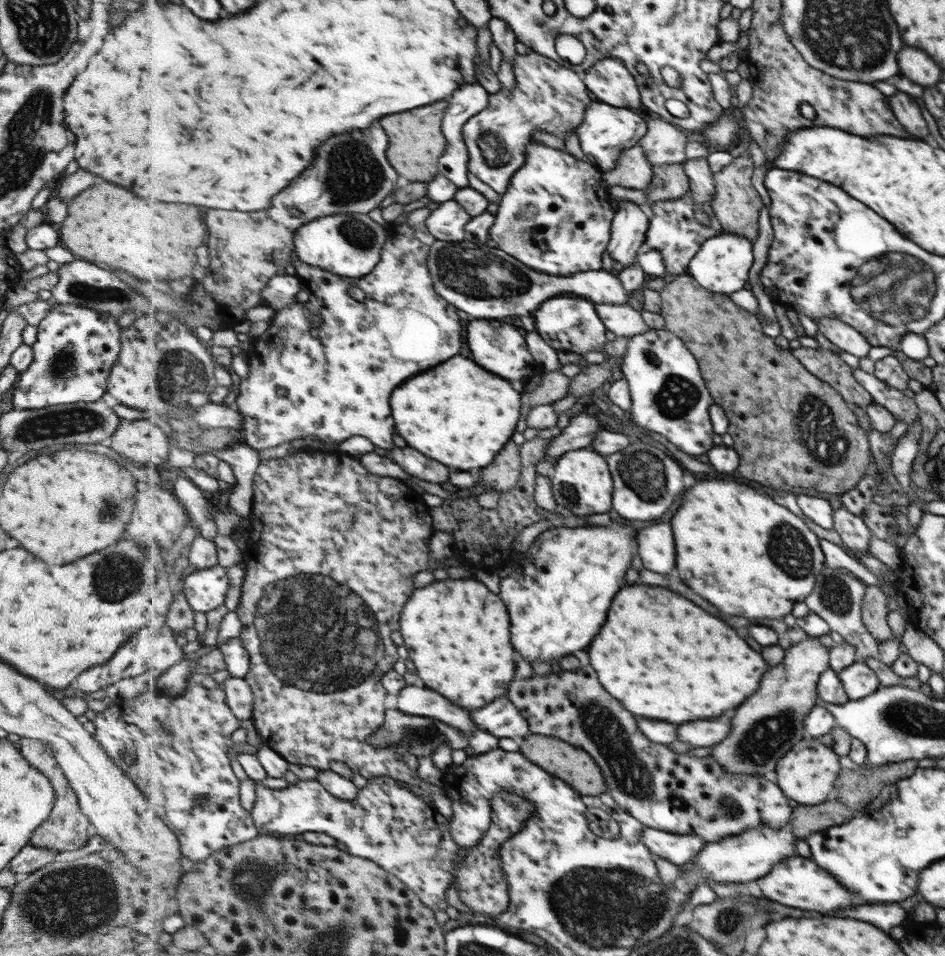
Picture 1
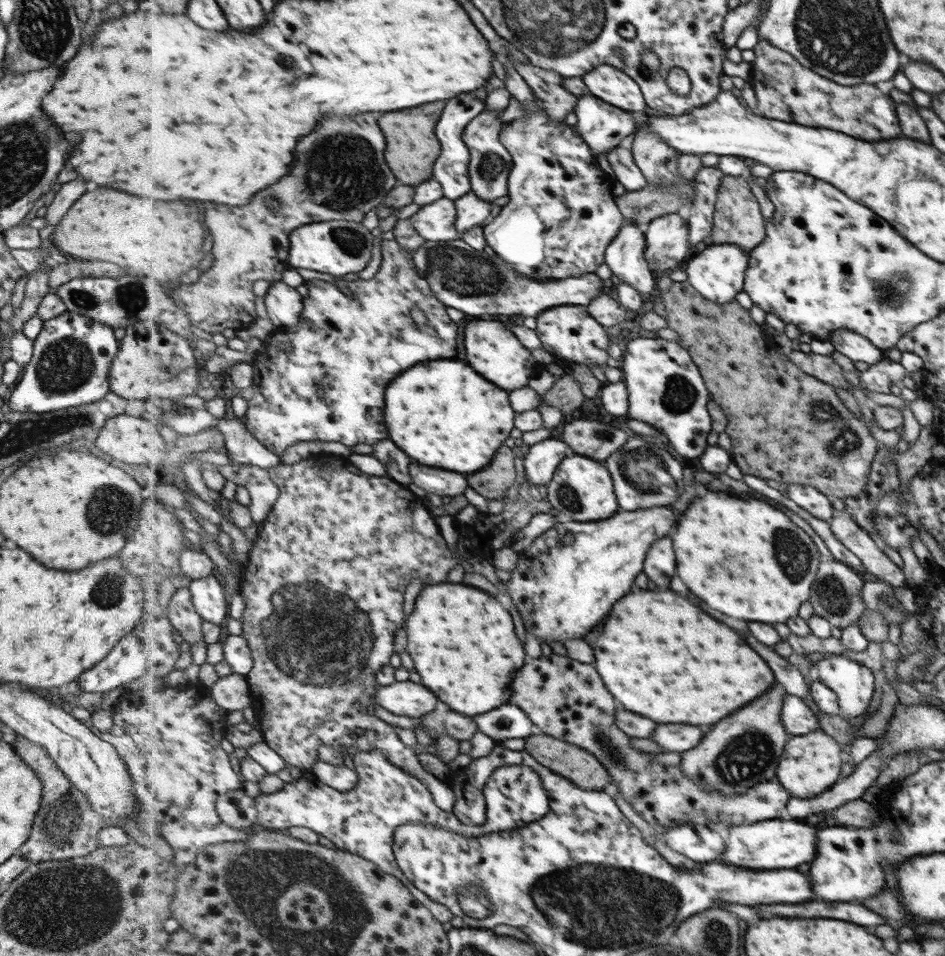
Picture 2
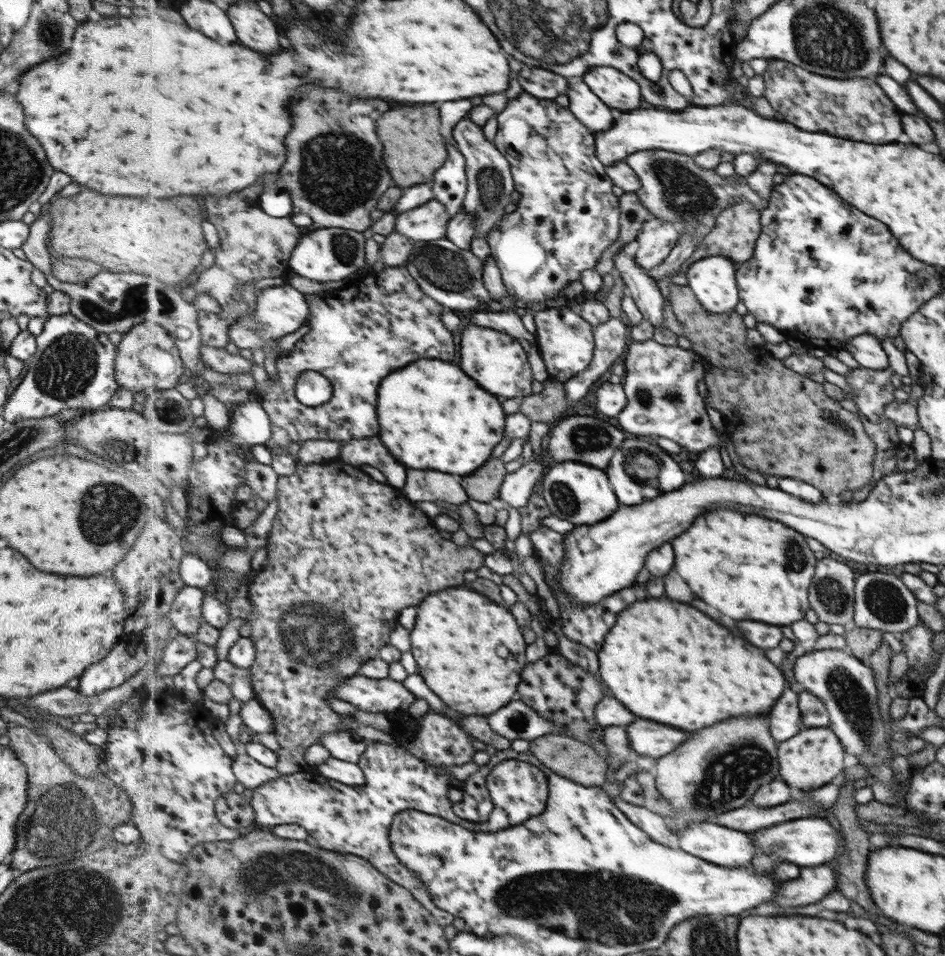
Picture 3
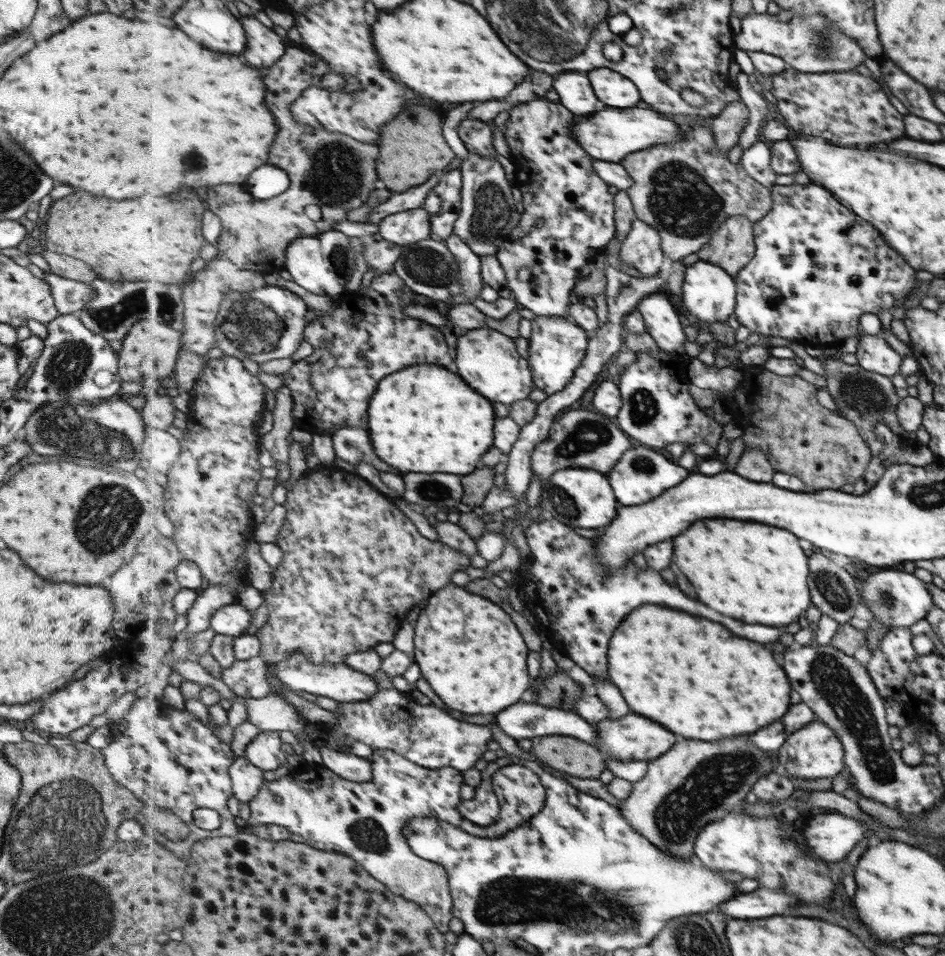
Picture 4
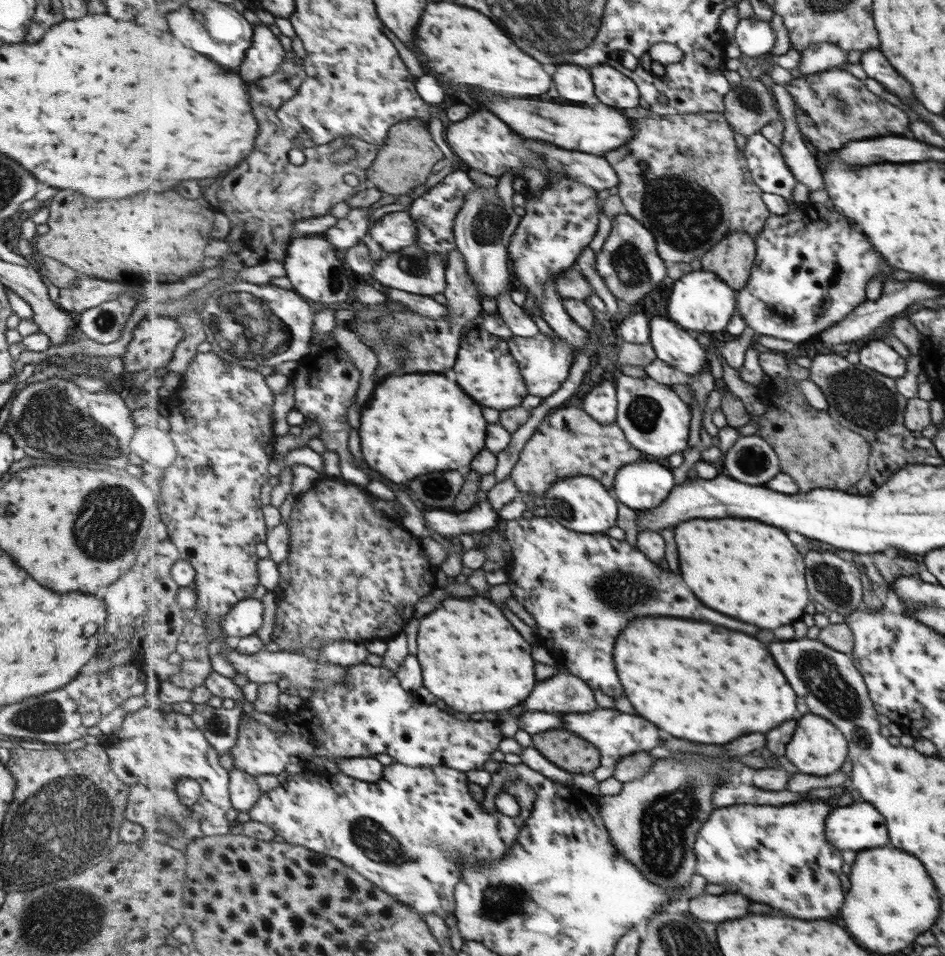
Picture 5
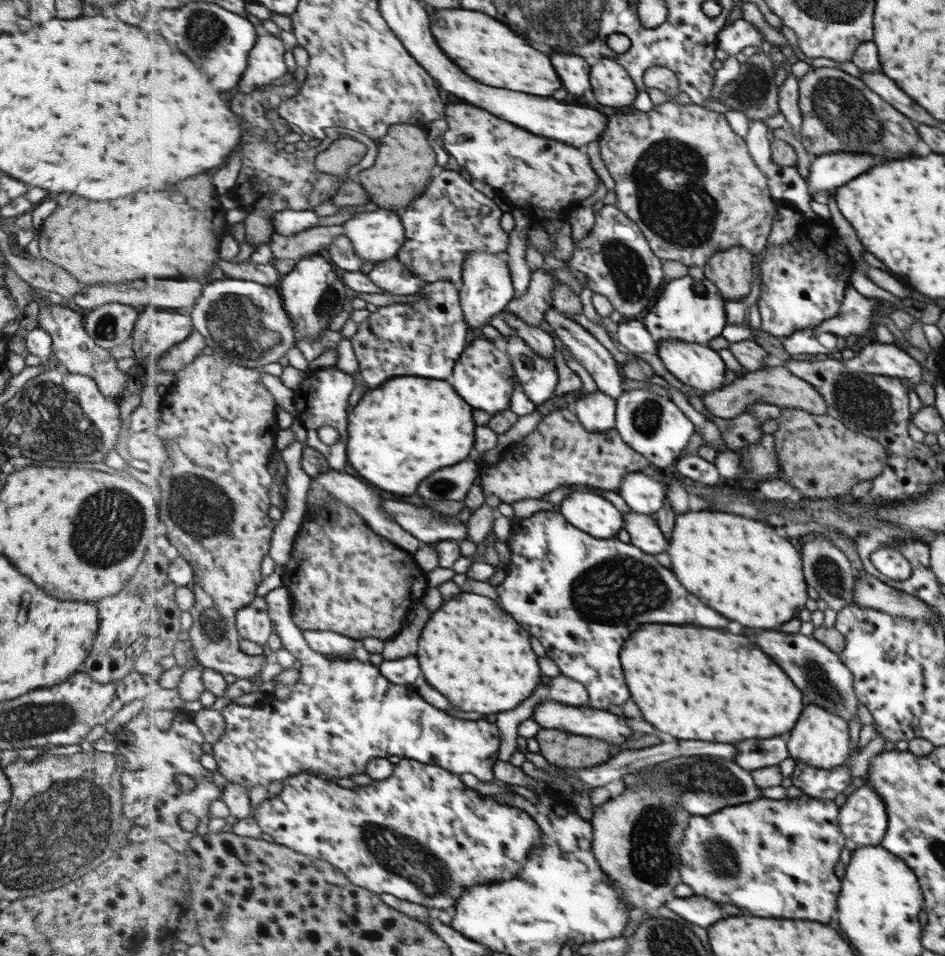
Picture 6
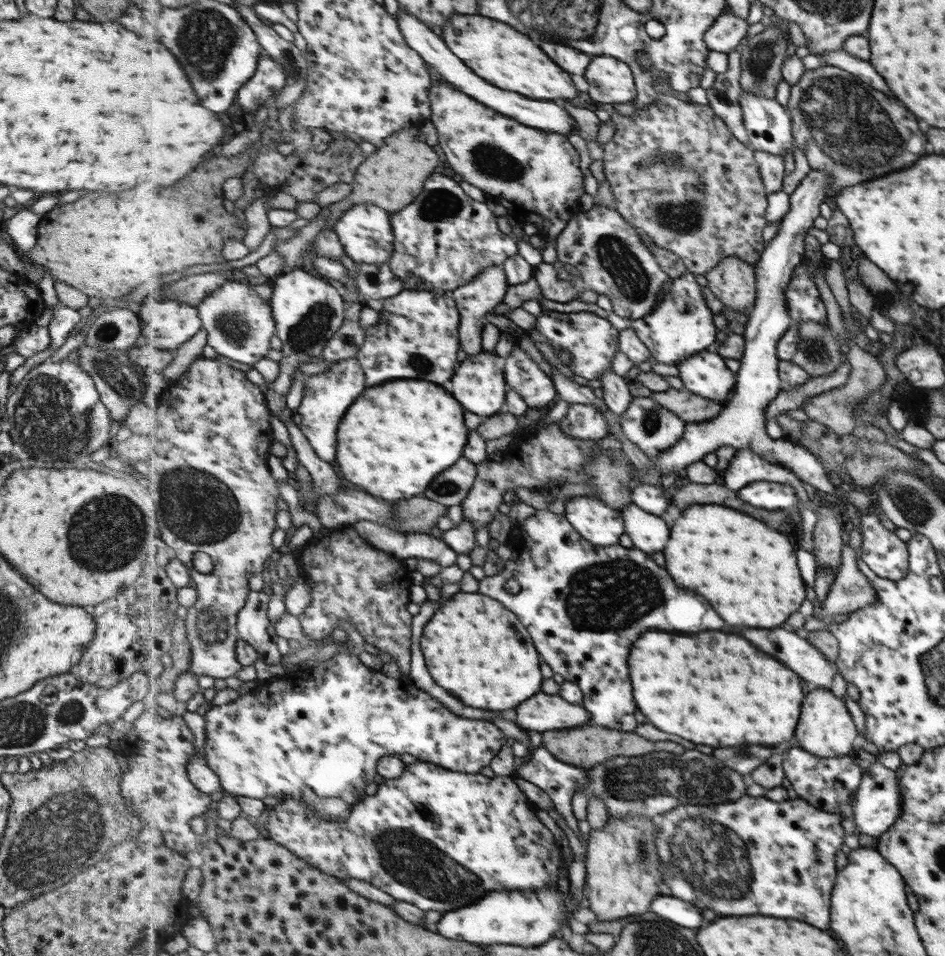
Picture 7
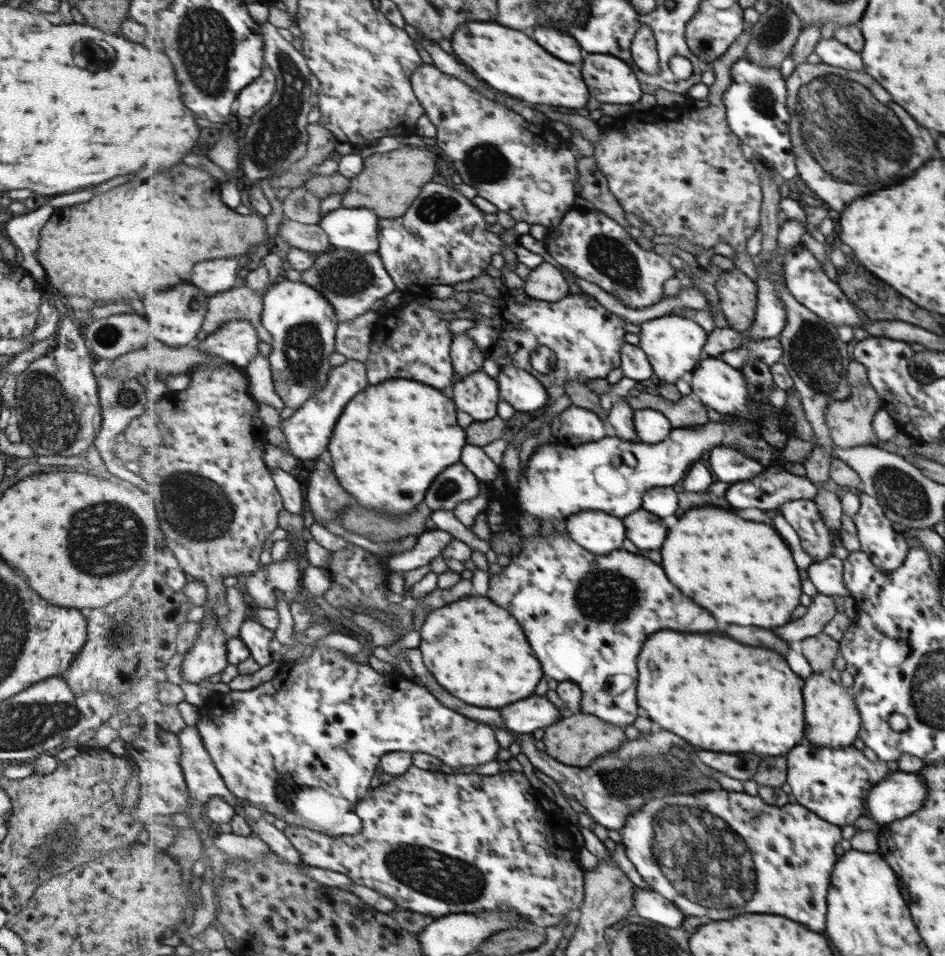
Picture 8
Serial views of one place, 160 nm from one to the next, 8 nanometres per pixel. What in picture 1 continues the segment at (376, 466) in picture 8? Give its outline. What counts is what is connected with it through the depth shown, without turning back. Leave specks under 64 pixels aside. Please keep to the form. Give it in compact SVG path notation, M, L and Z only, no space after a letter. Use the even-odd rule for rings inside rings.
M459 354L449 362L411 378L403 388L397 388L395 396L391 398L391 406L397 432L409 442L409 446L425 452L431 458L437 458L451 468L474 473L493 464L513 438L517 422L521 420L521 404L524 403L522 395L523 389L515 383L481 368L477 362Z

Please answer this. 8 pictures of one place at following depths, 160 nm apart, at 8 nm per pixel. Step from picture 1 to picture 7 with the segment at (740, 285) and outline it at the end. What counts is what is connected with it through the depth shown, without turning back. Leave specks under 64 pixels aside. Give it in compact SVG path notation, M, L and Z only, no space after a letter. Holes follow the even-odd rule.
M686 272L683 276L673 279L669 292L664 296L651 315L628 321L637 336L651 349L652 356L663 364L678 366L682 360L707 351L717 342L717 326L715 313L708 305L704 286L697 282L694 274Z

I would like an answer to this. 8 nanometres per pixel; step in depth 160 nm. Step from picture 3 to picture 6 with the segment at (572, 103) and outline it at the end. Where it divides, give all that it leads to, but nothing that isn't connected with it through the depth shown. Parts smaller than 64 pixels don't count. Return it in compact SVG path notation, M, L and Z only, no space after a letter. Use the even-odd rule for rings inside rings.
M555 54L555 56L551 56L551 60L553 60L555 68L559 68L559 76L563 76L563 84L567 86L567 90L571 94L581 96L587 90L591 90L591 82L589 82L591 66L585 58Z

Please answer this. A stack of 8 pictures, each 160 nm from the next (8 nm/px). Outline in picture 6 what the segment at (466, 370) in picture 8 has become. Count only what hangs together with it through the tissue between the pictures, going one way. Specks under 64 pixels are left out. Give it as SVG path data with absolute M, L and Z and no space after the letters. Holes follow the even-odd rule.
M487 251L470 252L465 260L464 283L460 289L460 295L470 328L480 330L482 326L489 325L489 320L495 315L501 314L517 297L512 272L506 262L506 257Z

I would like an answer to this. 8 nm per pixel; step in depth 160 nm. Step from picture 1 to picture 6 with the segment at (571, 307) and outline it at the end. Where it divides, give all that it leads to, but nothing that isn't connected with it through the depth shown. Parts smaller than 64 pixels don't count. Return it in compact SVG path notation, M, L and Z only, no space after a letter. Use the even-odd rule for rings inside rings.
M518 335L509 336L506 342L508 355L518 376L517 381L524 388L524 393L537 405L553 398L559 384L557 364L539 356Z

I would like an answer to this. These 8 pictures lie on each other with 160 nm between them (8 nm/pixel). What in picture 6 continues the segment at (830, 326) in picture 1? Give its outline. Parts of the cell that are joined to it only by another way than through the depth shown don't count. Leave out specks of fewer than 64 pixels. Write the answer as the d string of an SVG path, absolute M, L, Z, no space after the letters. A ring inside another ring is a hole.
M875 342L856 350L855 357L842 360L849 372L889 376L891 378L919 379L923 367L895 344Z

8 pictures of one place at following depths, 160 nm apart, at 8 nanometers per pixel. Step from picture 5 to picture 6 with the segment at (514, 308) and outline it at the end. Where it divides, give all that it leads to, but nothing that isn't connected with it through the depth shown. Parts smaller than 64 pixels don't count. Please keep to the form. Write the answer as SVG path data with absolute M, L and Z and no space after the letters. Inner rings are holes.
M507 309L501 312L501 315L514 330L514 335L522 337L523 341L534 349L539 356L553 361L553 358L555 358L555 352L557 352L557 346L555 346L553 338L551 338L545 330L538 326L530 325L522 318L519 318L517 314L513 314Z

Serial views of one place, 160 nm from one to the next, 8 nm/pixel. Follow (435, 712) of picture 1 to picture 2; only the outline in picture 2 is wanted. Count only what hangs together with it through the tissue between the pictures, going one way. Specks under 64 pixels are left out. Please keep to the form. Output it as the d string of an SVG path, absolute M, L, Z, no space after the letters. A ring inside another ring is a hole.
M399 682L389 686L380 686L376 692L376 706L380 705L399 716L421 718L437 710L439 698L425 688L423 684L415 682Z

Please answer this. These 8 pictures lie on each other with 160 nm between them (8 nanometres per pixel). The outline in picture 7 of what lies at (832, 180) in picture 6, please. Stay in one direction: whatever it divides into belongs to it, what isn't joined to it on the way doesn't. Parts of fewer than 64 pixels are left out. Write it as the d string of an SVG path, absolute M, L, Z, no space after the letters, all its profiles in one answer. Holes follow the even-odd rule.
M810 169L809 173L801 180L800 185L791 194L789 198L789 212L780 220L781 223L777 235L767 245L763 254L760 256L760 260L755 265L758 280L758 297L756 298L756 304L753 306L752 312L749 314L749 319L743 334L746 338L746 351L743 358L739 361L741 365L737 372L738 383L736 391L719 416L701 423L688 423L683 438L669 451L664 452L661 456L658 456L658 458L653 458L653 462L656 464L658 473L663 480L671 479L665 478L665 476L684 473L685 469L689 467L691 463L702 461L709 452L715 453L718 448L731 445L738 451L750 448L755 454L759 454L759 456L762 456L765 460L768 460L769 457L775 457L780 462L781 466L791 469L801 480L810 484L815 489L825 493L834 492L840 495L839 491L829 483L822 466L816 461L816 458L811 454L810 450L801 447L799 444L792 443L790 439L775 440L770 437L770 433L766 429L766 410L769 408L771 402L777 398L784 383L780 373L778 344L786 333L790 331L791 326L795 325L790 315L789 301L786 300L786 288L789 287L791 277L794 275L794 270L797 268L798 264L801 264L804 260L805 234L807 230L812 227L813 220L819 216L817 206L819 206L821 202L829 199L829 181L830 178L826 172Z

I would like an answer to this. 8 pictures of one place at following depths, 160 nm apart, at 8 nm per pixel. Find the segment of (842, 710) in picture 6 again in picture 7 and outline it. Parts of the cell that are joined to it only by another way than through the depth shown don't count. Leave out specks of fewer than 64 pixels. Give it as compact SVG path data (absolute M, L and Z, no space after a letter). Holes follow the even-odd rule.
M747 628L743 636L747 636L747 640L751 640L753 644L759 644L763 652L779 656L783 664L799 672L799 676L803 676L803 680L807 680L811 686L830 688L831 679L836 674L831 668L831 661L806 637L801 638L797 632L789 632L785 628Z

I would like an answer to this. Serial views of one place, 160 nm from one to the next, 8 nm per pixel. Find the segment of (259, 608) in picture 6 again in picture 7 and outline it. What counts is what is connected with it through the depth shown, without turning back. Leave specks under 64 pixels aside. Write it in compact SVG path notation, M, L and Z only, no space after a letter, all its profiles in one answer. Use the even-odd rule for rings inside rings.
M266 589L250 592L246 607L238 615L238 634L257 649L261 659L277 664L281 662L282 655L277 648L279 634L267 614L270 595Z

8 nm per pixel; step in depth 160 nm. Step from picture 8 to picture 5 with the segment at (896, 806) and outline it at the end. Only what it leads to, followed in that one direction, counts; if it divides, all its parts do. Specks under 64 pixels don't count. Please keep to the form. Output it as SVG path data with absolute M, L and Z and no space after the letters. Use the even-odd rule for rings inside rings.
M858 798L830 812L825 820L825 836L840 851L856 852L889 843L885 818L869 801Z

